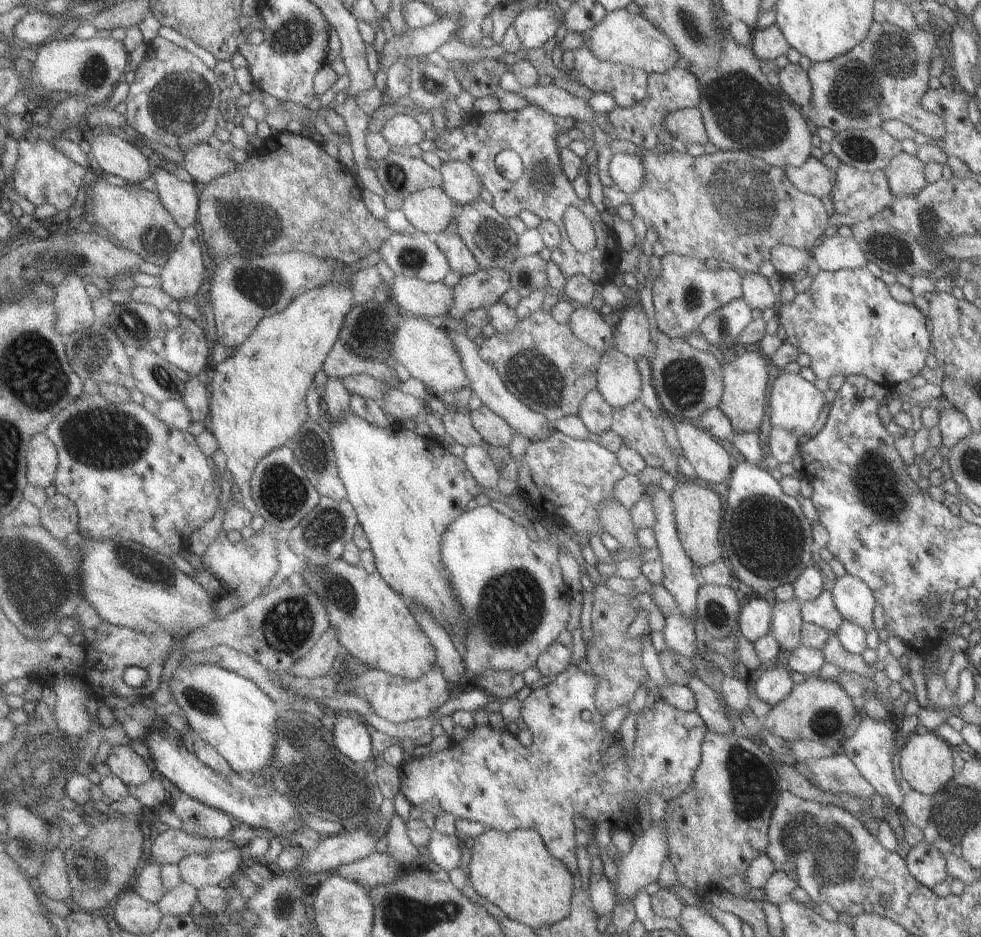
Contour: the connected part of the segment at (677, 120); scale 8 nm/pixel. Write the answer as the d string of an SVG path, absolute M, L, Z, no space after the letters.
M698 107L672 111L664 120L663 130L684 144L708 144L709 138Z

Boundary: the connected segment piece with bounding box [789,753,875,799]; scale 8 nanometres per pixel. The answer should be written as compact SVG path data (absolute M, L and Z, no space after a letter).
M844 753L818 760L789 761L806 780L824 792L848 793L861 799L870 799L875 792L874 787Z

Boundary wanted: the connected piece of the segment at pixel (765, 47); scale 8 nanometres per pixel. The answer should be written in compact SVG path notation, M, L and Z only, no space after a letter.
M772 23L768 28L755 29L750 40L750 47L758 60L778 58L790 50L790 45L780 27Z

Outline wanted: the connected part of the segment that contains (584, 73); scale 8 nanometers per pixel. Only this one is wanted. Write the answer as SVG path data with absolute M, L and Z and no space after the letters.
M582 45L580 48L564 52L560 71L564 71L568 76L574 76L578 83L585 84L596 93L610 93L618 106L632 106L647 95L649 73L611 60L600 60L596 55L593 55L592 51Z

